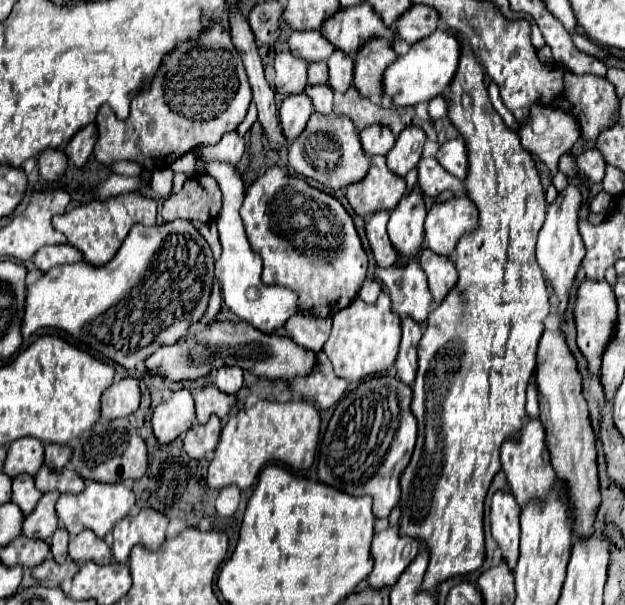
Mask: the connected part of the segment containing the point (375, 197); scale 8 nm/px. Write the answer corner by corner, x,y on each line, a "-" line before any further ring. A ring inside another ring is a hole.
372,157
368,175
346,187
346,199
356,215
370,215
376,211
392,211
404,197
406,183
396,177
388,167
384,157

